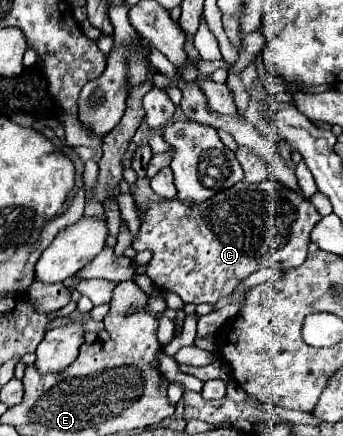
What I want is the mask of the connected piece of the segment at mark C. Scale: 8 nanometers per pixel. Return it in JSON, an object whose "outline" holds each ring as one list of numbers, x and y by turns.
{"outline":[[267,179,263,183,235,183,231,189,221,191,207,203,195,207,185,207,185,203,177,199,153,203,147,211,143,211,143,215,145,221,141,223,139,235,133,239,133,249,149,249,153,253,147,275,159,289,175,291,183,299,183,303,195,305,217,303,219,299,227,297,241,279,259,269,289,269,301,265,307,257,311,229,321,219,313,203,305,201,297,191,283,187,283,183,279,183,277,179]]}

